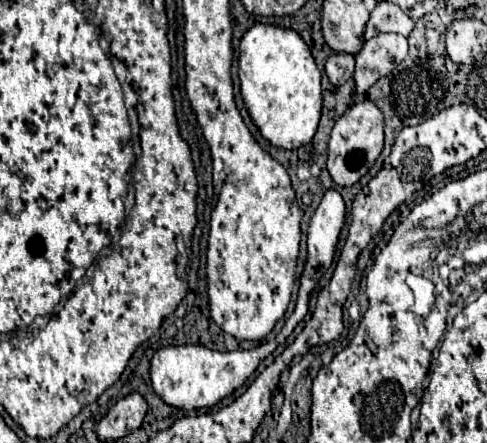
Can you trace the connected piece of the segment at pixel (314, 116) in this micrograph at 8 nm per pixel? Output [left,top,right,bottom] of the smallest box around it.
[239,24,321,150]

